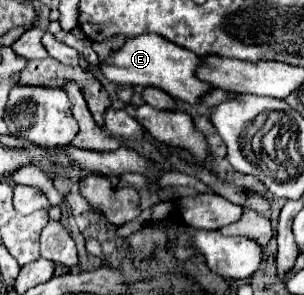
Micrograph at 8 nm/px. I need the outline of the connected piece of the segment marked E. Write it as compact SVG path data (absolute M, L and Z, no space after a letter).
M142 34L142 36L128 38L118 50L112 50L106 56L106 60L98 64L98 68L104 74L104 78L114 84L156 86L168 92L172 98L184 102L198 102L198 98L210 90L210 86L206 82L200 82L194 74L198 68L198 56L186 48L172 44L170 40L164 40L158 34Z

